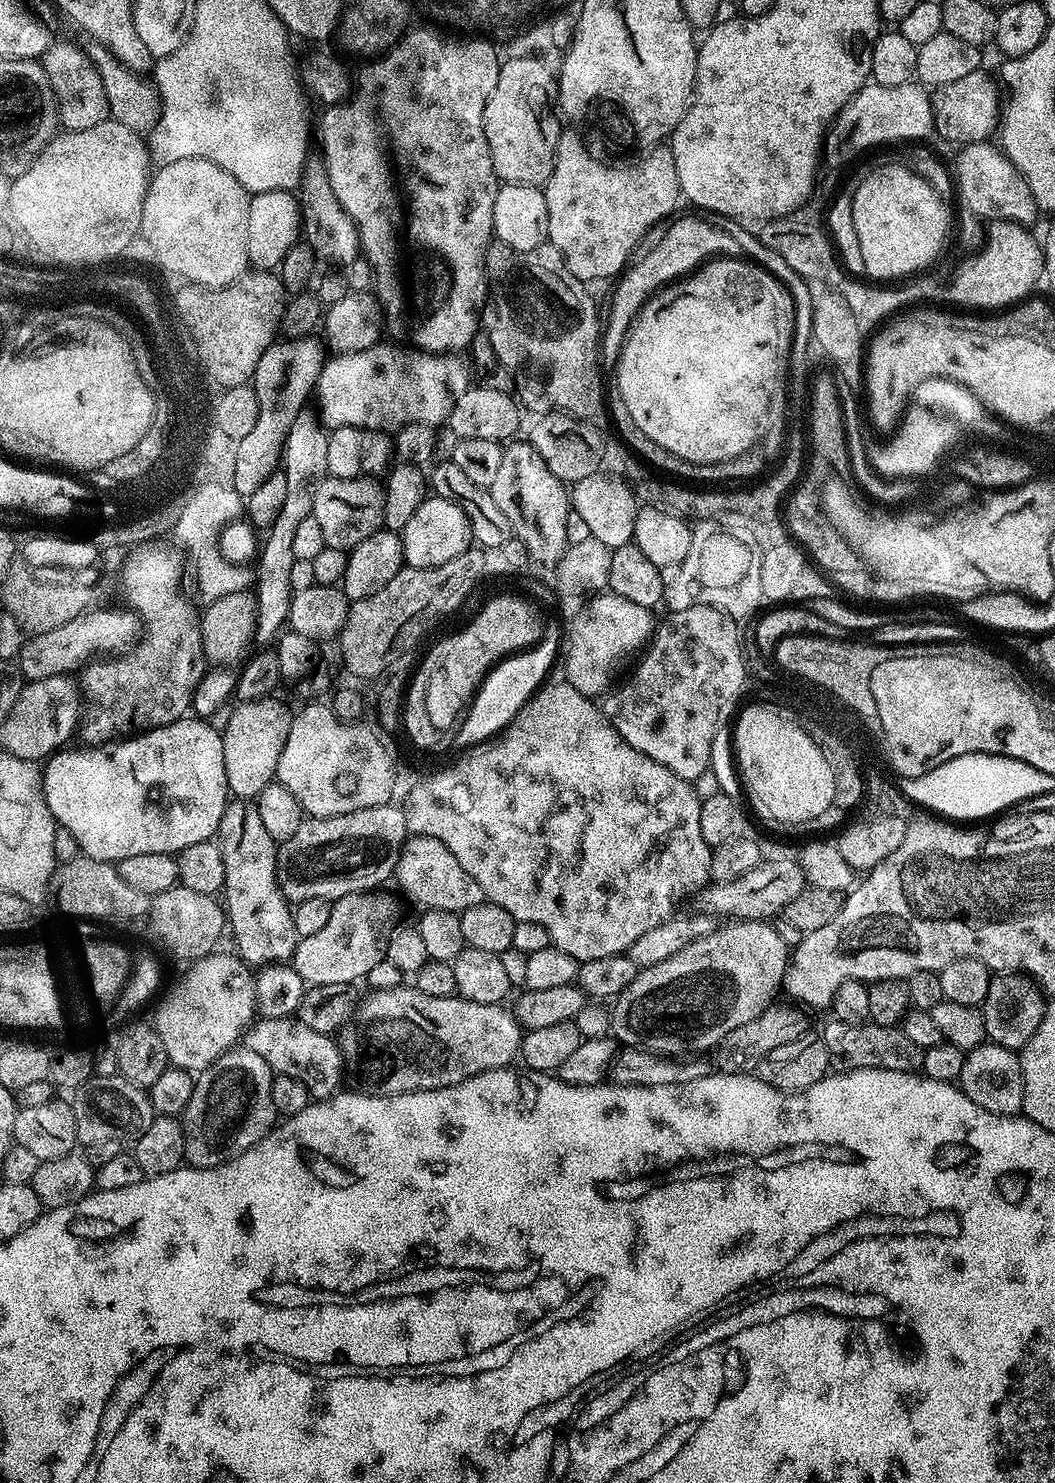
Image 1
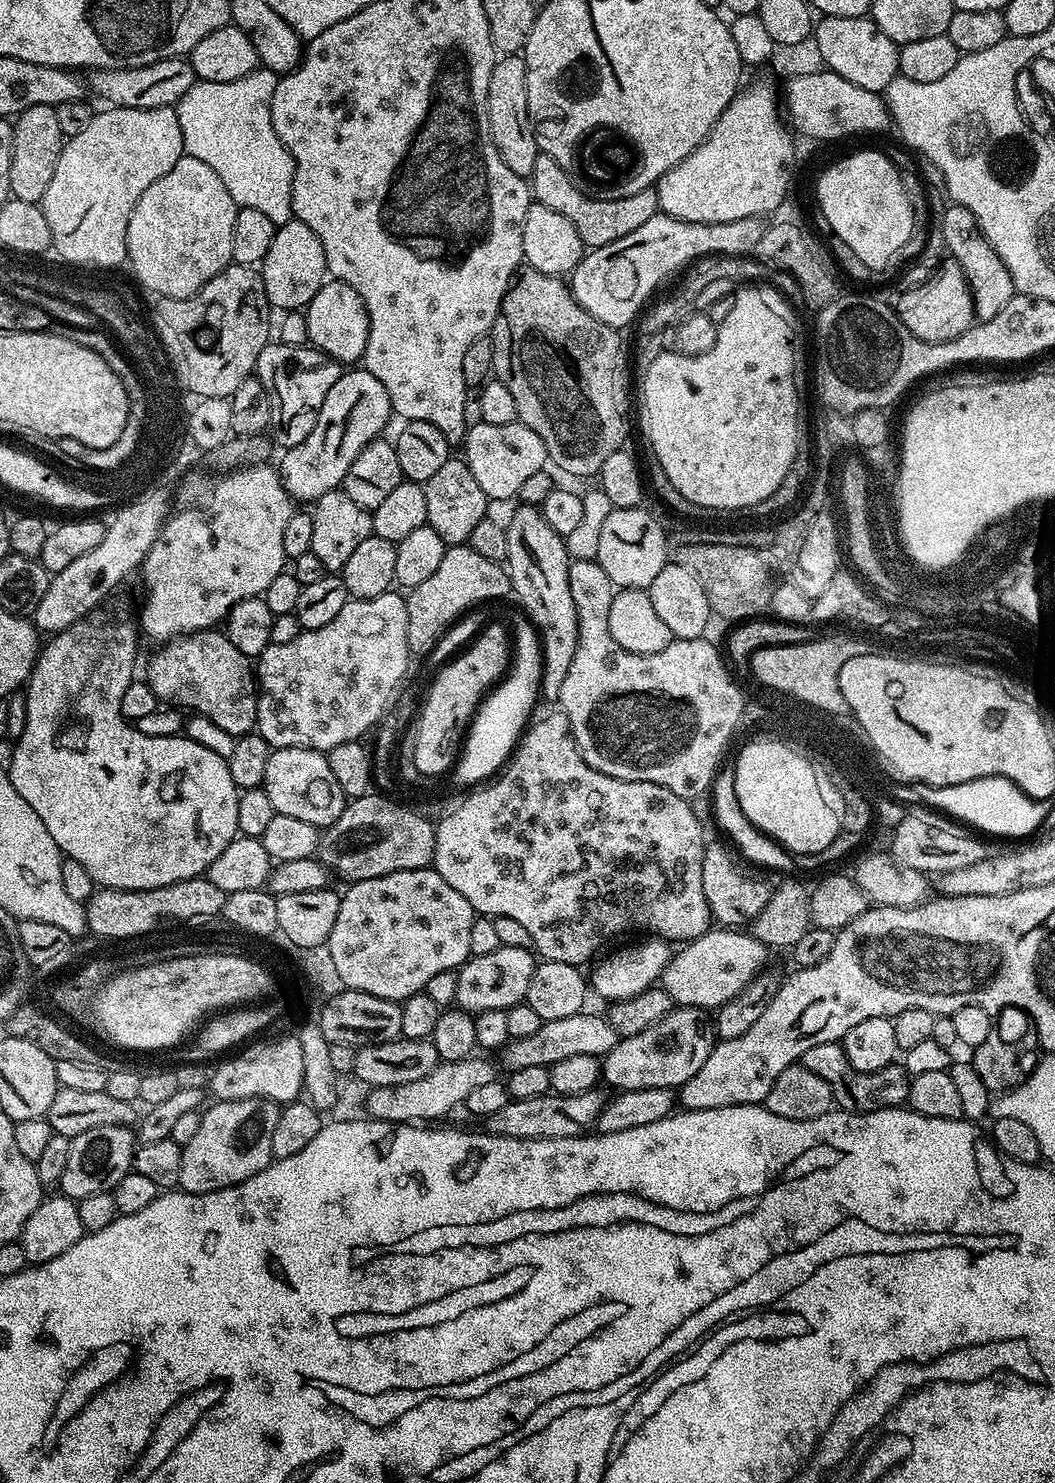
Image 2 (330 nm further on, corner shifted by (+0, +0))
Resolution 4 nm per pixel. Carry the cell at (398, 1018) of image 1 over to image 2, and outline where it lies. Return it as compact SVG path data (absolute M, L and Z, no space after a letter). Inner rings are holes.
M583 1011L570 1018L546 1020L529 1037L521 1040L509 1039L502 1049L505 1069L508 1072L526 1070L526 1066L542 1066L549 1069L554 1062L562 1062L562 1058L571 1058L577 1054L590 1054L602 1058L610 1050L614 1050L618 1037L607 1015L588 1015L587 1011Z

